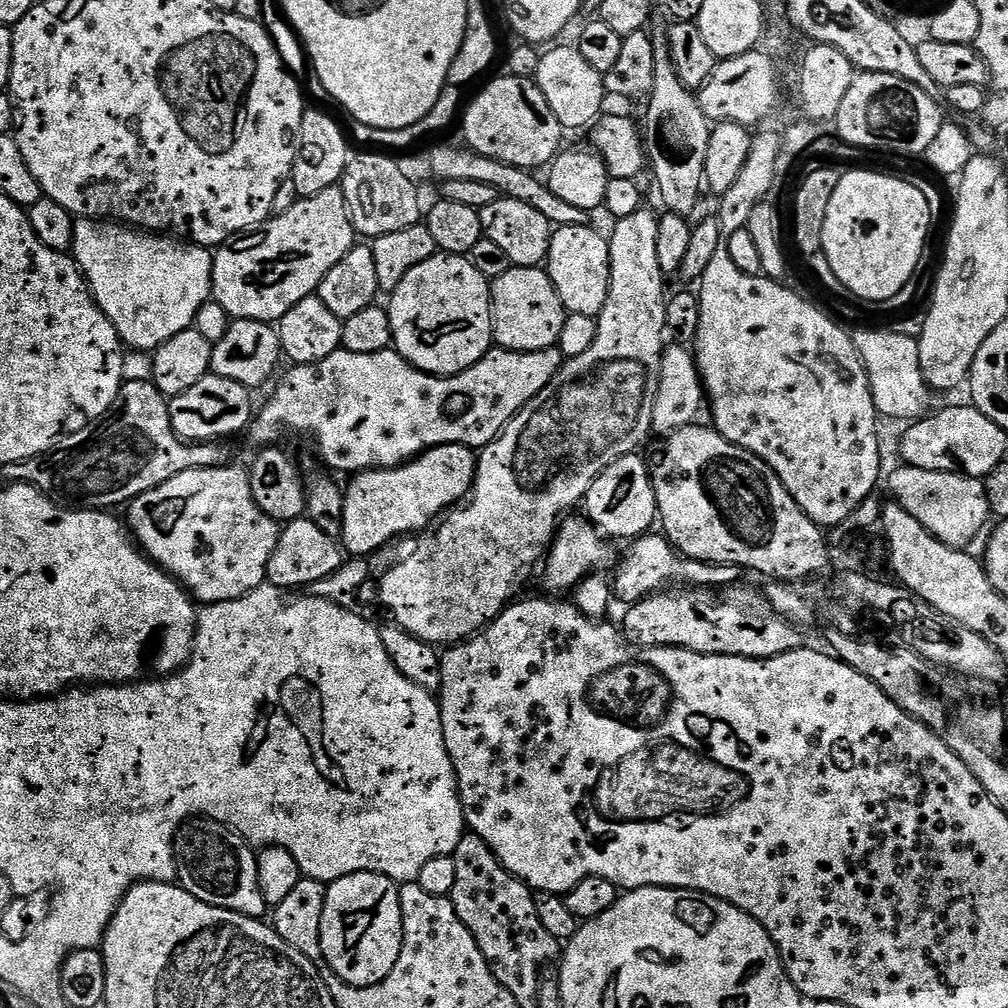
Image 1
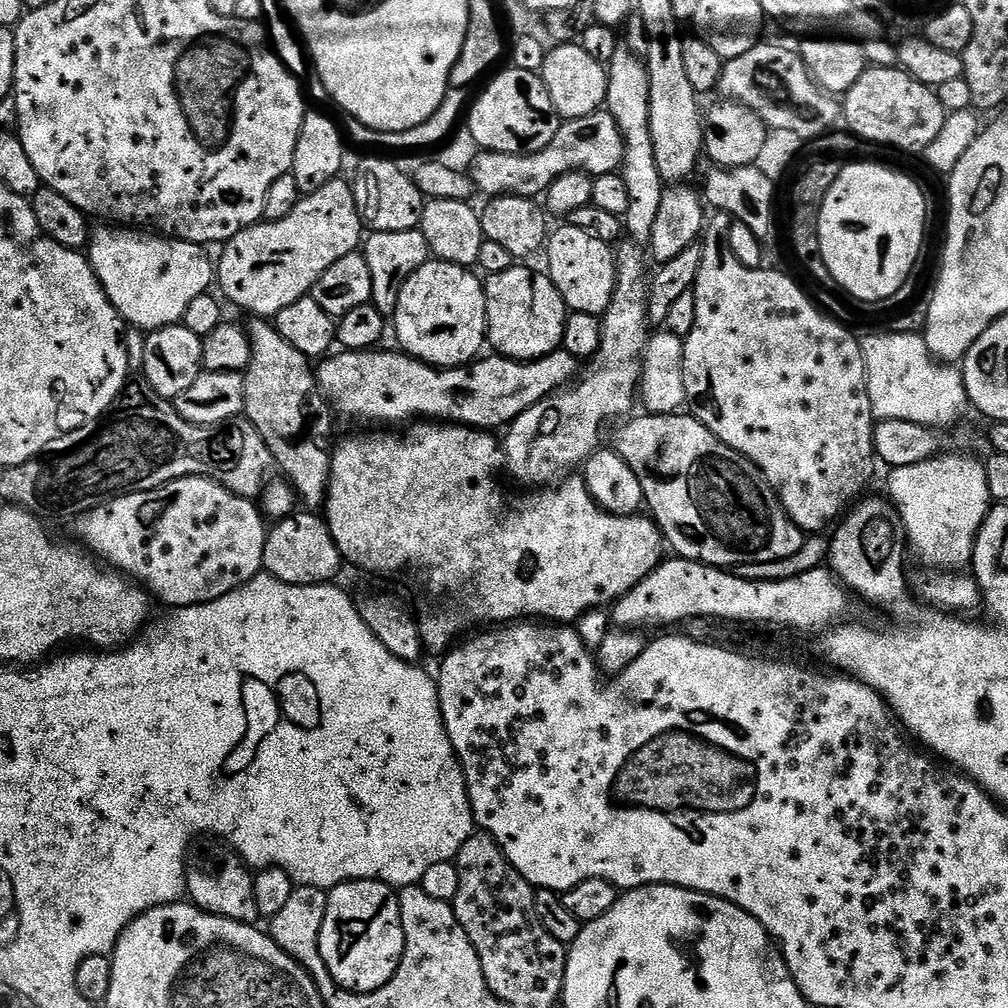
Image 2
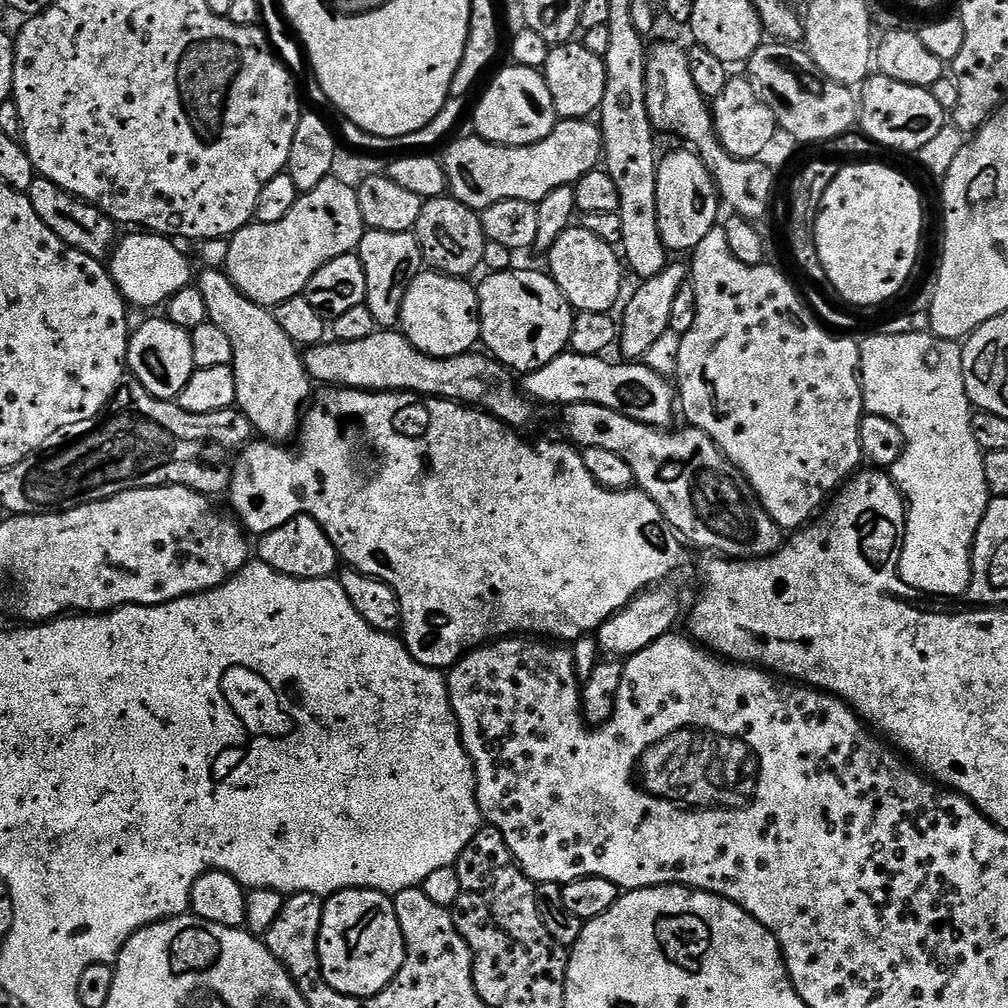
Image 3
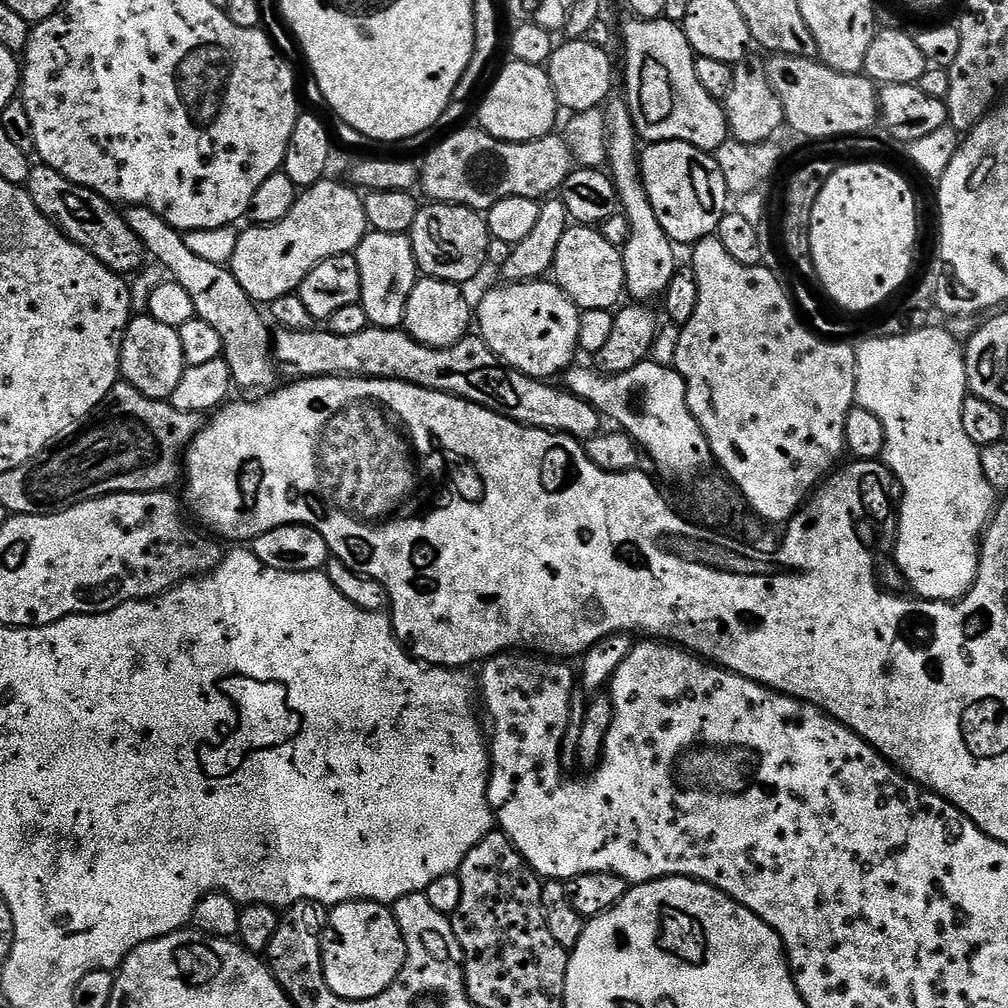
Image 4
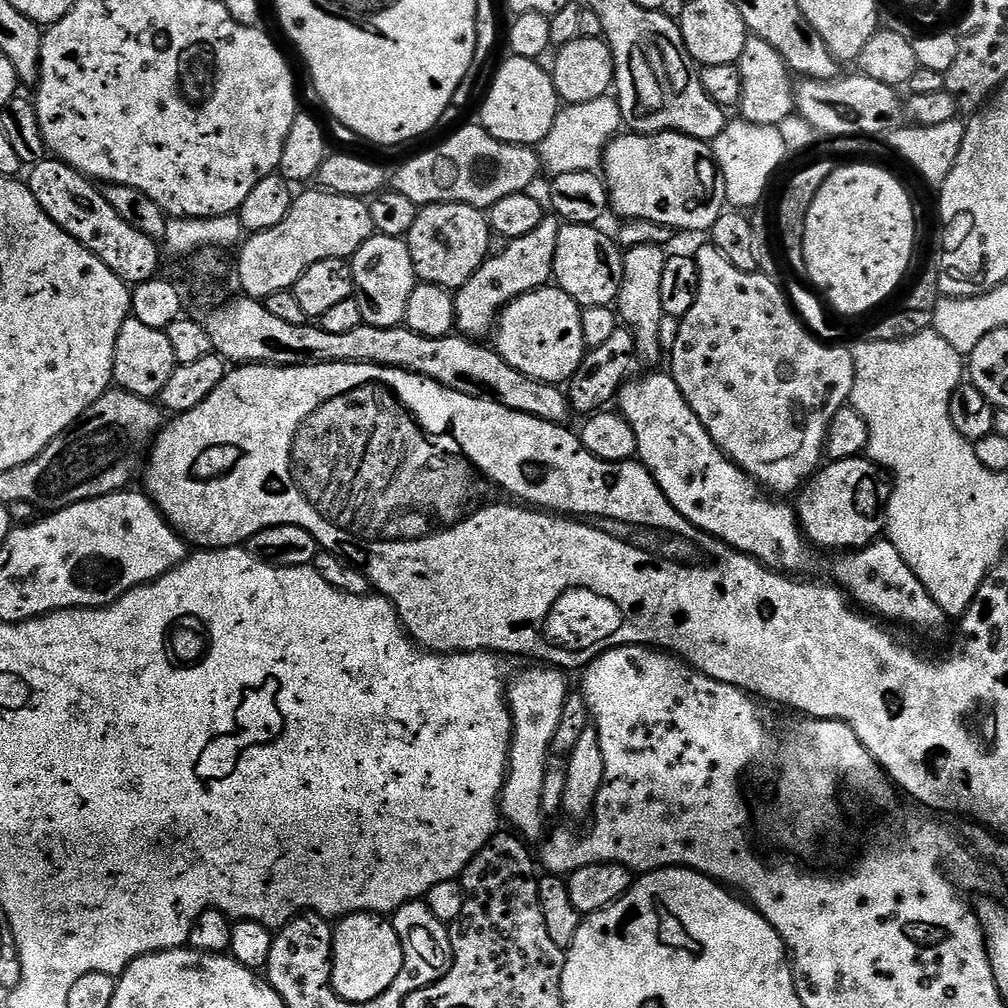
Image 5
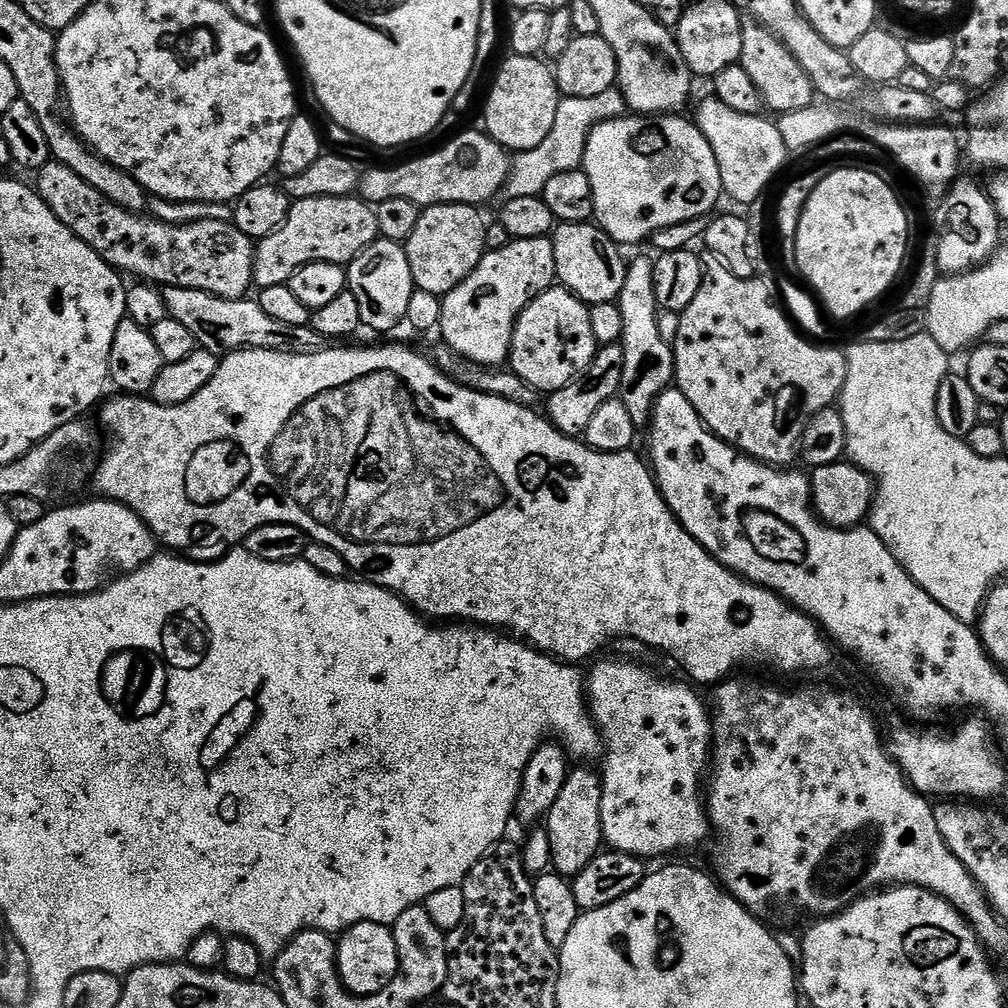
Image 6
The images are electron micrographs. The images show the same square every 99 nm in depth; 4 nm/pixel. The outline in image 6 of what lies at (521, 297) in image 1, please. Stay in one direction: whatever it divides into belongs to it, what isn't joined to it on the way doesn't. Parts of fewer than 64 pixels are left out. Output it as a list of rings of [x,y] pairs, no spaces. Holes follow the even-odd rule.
[[[563,286],[547,288],[522,310],[512,335],[510,368],[540,394],[551,394],[583,377],[596,359],[598,345],[590,326],[589,305]]]

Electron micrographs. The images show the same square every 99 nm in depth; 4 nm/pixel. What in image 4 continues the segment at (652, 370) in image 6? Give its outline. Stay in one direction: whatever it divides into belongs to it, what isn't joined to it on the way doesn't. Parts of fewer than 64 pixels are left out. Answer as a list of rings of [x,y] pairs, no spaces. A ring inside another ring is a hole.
[[[612,98],[603,105],[608,131],[607,171],[616,188],[616,198],[624,216],[628,219],[628,241],[623,246],[624,287],[627,295],[636,302],[659,301],[670,286],[670,278],[678,271],[674,241],[662,230],[658,214],[650,206],[650,198],[640,177],[641,141],[636,135],[636,127],[630,118],[628,102],[623,98]]]

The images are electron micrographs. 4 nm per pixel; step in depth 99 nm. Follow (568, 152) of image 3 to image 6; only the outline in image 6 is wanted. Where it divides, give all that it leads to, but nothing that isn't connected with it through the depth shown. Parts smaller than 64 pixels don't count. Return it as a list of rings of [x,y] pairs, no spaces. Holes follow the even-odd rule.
[[[464,132],[456,136],[445,148],[396,164],[393,168],[372,168],[360,178],[359,195],[375,206],[386,198],[410,198],[410,202],[427,206],[430,204],[475,204],[484,206],[491,196],[500,196],[508,183],[508,173],[513,161],[508,149],[497,140],[480,132]]]

